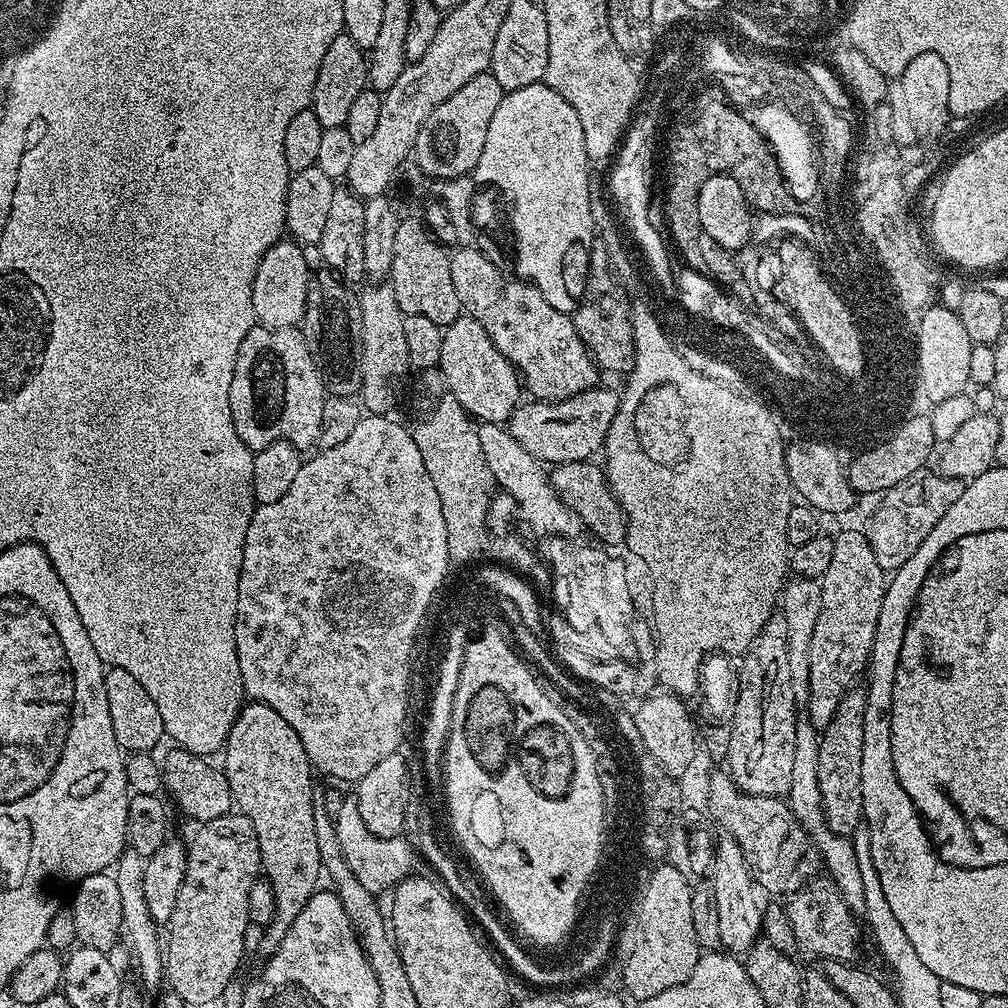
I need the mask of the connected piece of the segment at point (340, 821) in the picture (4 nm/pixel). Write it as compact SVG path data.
M355 795L344 796L342 810L338 810L334 821L341 854L347 865L350 866L350 870L354 872L355 877L359 882L362 882L362 885L366 886L366 890L375 894L381 894L384 891L387 893L389 890L395 889L396 885L413 871L413 845L403 835L375 836L365 822L362 822Z

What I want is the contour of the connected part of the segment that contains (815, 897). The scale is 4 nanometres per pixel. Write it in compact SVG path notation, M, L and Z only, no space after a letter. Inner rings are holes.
M813 882L793 892L787 897L786 907L790 926L794 926L794 938L801 949L813 952L828 960L824 962L852 962L860 948L861 921L856 921L857 913L849 908L840 896L840 891L831 882Z

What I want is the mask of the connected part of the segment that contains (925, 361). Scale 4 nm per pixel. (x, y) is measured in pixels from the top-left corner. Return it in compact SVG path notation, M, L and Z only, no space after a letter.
M933 306L926 310L926 314L922 314L916 350L920 353L920 369L924 379L922 390L927 391L927 397L932 400L933 405L961 395L969 387L972 346L970 334L966 334L956 312L943 306Z

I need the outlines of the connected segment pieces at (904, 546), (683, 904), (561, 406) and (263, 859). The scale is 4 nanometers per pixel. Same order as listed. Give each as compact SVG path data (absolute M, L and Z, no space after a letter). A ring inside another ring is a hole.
M921 470L889 488L879 497L880 505L873 510L868 520L866 535L870 550L874 550L874 558L878 558L878 566L882 566L886 574L895 573L897 568L902 567L914 550L926 542L926 534L938 526L942 514L946 514L946 510L950 510L950 506L962 498L965 481L945 476L936 470L928 471Z
M661 863L652 873L641 895L641 908L644 911L644 924L647 924L648 937L641 945L640 952L633 956L632 963L622 972L624 988L632 995L633 1001L654 998L670 986L678 986L690 978L702 949L698 938L694 938L694 921L690 915L690 902L694 891L689 877L683 876L674 866Z
M597 386L582 394L574 394L565 400L537 400L521 403L512 411L506 421L508 433L523 448L530 450L530 454L535 460L548 466L578 462L579 460L592 460L595 457L595 452L597 455L603 449L604 439L610 430L610 422L614 422L614 414L618 414L618 406L620 405L620 392L617 389L604 387Z
M255 702L245 703L240 710L239 718L224 744L222 767L230 782L232 803L241 816L250 818L250 826L254 826L254 834L258 834L258 850L260 851L260 867L263 879L270 882L274 889L274 902L277 913L295 914L308 897L314 895L321 887L322 869L314 832L314 806L312 791L314 789L314 769L308 761L306 750L302 750L302 742L298 734L294 734L290 722L278 714L278 710L270 710L270 706Z

